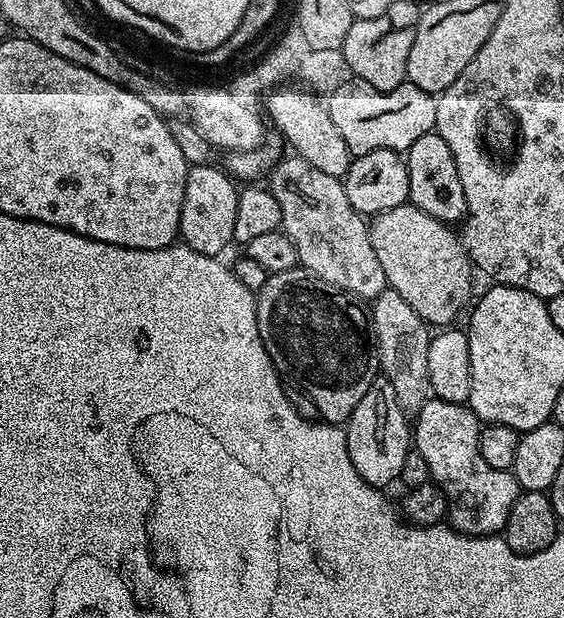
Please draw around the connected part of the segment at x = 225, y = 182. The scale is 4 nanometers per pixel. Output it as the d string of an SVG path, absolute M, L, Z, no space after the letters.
M209 163L191 165L187 168L184 203L180 211L180 227L178 228L181 244L192 247L192 251L200 251L200 255L209 257L222 255L222 252L234 241L236 203L240 192L235 178L231 177L225 168L218 166L217 169L215 165Z

